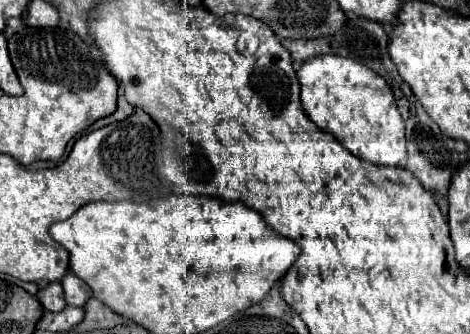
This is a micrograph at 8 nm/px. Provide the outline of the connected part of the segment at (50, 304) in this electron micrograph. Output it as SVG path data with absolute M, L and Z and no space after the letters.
M51 282L45 288L41 288L37 292L37 300L43 304L45 310L49 312L59 312L65 308L65 300L63 300L63 288L59 282Z

